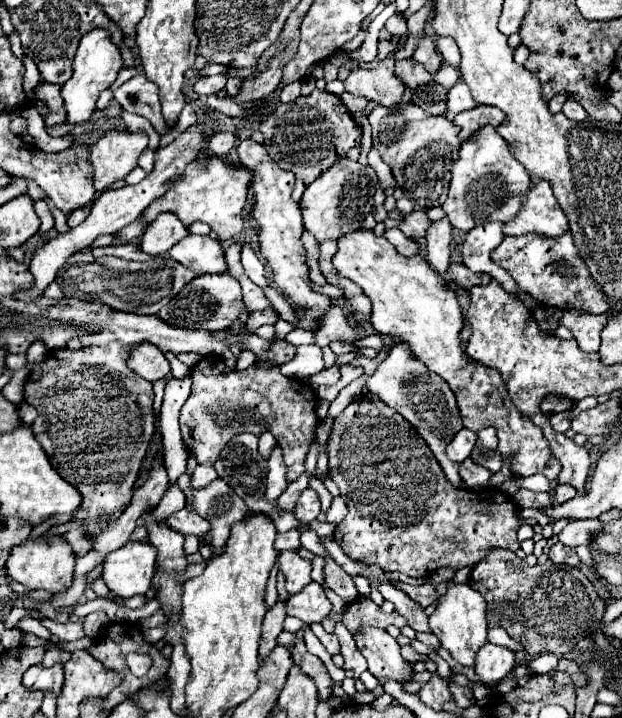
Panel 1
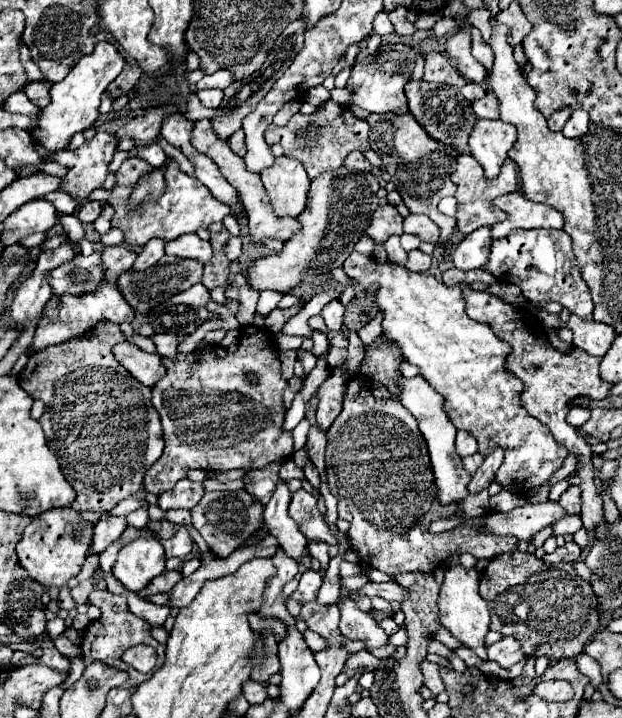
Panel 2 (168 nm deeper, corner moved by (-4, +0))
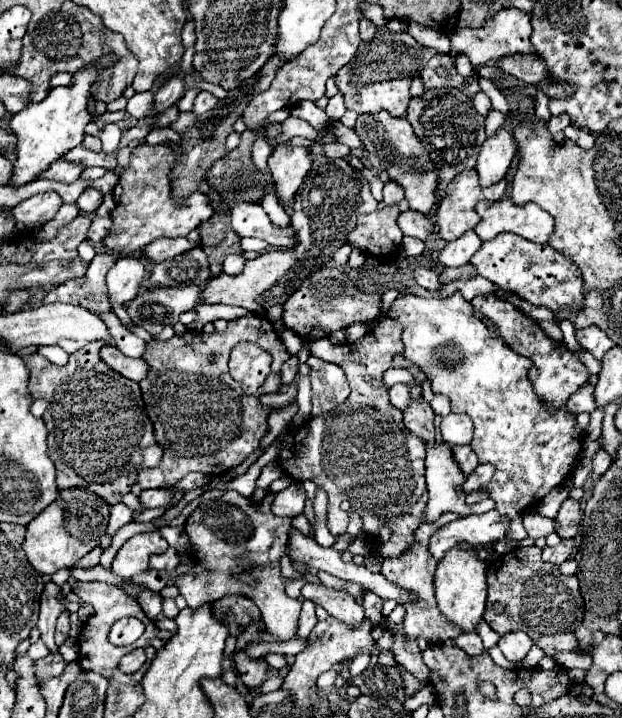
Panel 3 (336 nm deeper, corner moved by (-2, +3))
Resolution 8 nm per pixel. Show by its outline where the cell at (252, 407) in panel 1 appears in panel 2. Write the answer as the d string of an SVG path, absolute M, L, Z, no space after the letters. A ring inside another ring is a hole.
M243 327L241 341L235 353L229 353L223 347L211 345L205 353L195 353L189 359L177 353L177 359L163 359L167 365L167 375L151 389L151 403L161 415L163 433L165 433L165 451L161 459L147 471L143 485L149 493L163 493L175 487L179 479L185 477L189 469L205 469L205 471L229 471L229 469L255 469L265 467L271 461L283 463L293 457L293 433L283 431L285 405L283 391L287 389L287 381L281 377L281 361L277 351L267 343L267 329ZM193 359L201 361L201 367L189 375L189 363Z

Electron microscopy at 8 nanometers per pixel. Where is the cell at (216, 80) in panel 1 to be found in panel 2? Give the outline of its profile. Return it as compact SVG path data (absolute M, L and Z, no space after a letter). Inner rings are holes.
M203 89L197 91L197 97L205 107L219 107L223 101L223 91L221 89Z

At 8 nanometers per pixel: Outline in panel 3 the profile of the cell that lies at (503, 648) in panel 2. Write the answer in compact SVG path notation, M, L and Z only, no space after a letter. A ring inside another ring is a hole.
M509 632L505 636L501 636L499 644L497 644L503 652L503 656L509 662L519 662L527 656L529 648L533 646L533 640L525 634L525 632Z

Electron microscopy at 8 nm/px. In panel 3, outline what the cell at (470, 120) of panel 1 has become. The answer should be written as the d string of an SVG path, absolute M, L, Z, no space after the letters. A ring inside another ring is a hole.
M505 128L497 130L497 136L487 138L485 144L481 146L477 166L475 166L479 172L481 186L487 188L503 180L515 158L515 152L517 152L517 144Z

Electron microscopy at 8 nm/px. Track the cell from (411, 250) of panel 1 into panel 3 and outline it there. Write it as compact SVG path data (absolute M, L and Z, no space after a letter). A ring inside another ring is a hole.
M417 268L417 270L413 272L413 278L415 278L415 282L417 282L419 286L423 286L423 288L427 288L427 290L439 290L439 288L441 288L437 274L435 274L433 270L429 270L429 268Z

